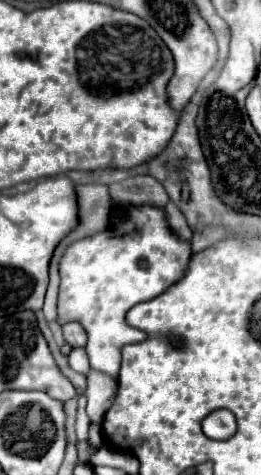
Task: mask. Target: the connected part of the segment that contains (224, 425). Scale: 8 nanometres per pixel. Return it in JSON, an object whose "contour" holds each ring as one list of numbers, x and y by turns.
{"contour":[[214,410,202,420,202,430,212,440,226,440,236,432,234,414,228,410]]}

